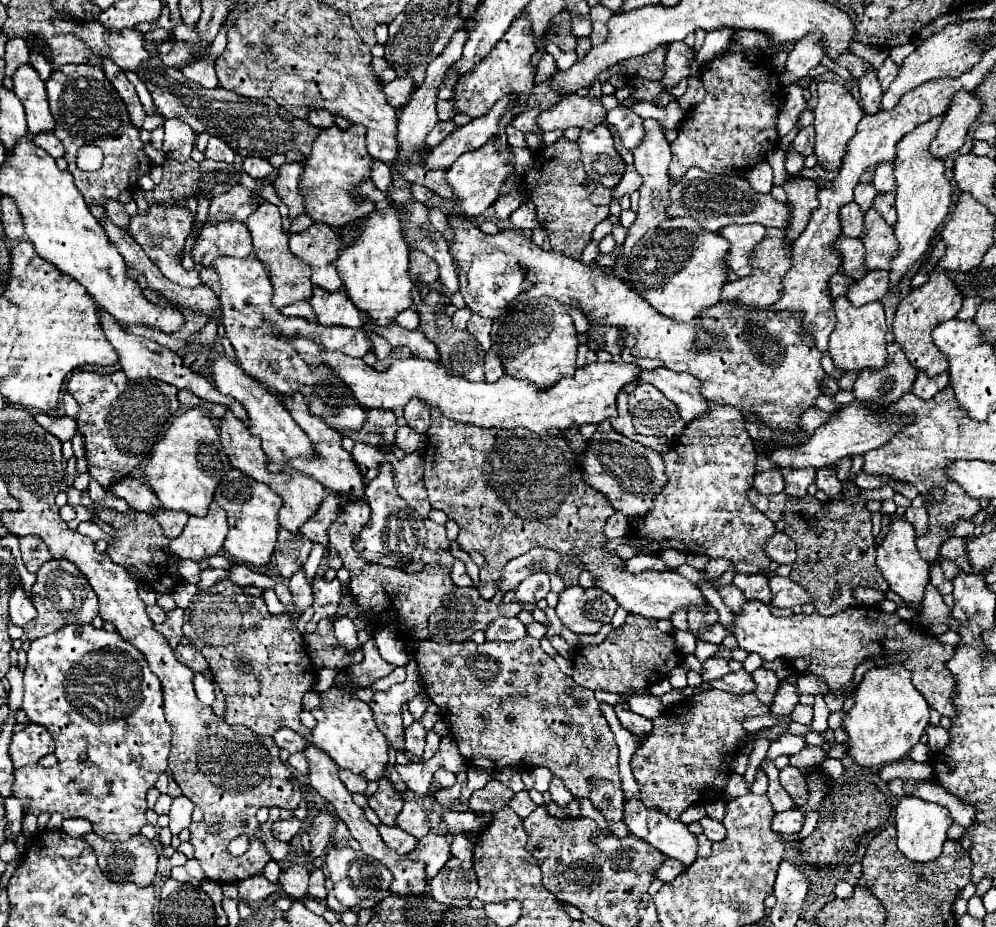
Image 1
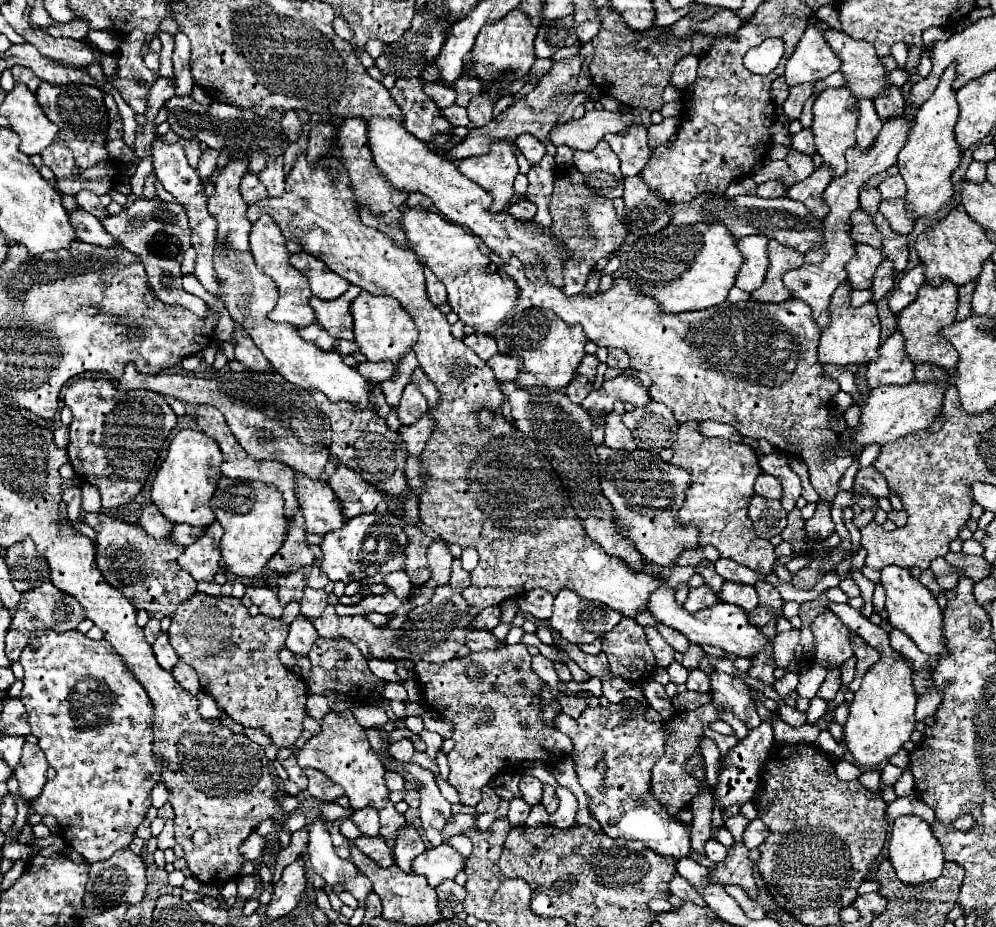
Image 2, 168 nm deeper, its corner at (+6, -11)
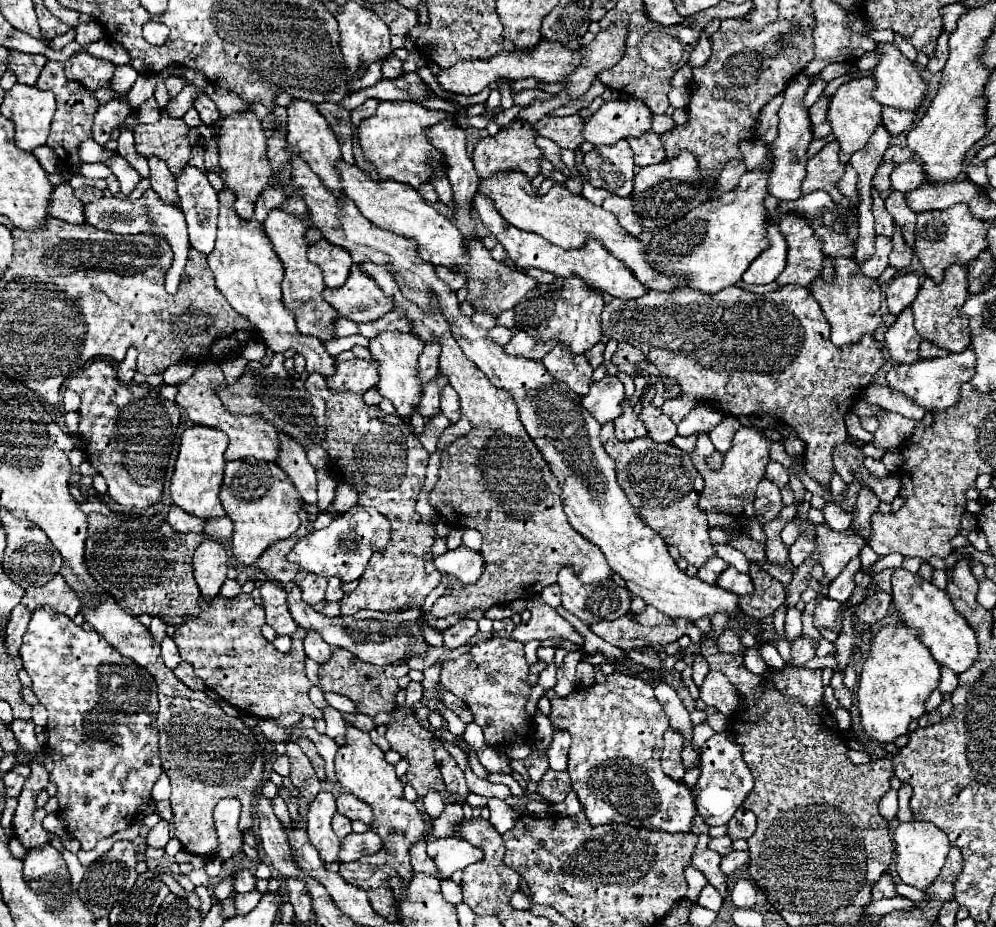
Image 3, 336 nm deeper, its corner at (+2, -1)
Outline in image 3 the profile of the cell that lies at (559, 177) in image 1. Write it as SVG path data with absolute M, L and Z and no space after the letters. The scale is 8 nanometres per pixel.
M608 196L602 204L604 210L612 212L620 226L630 234L630 236L638 236L642 232L642 224L640 218L636 216L634 208L632 208L632 200L630 198L620 198L620 196Z

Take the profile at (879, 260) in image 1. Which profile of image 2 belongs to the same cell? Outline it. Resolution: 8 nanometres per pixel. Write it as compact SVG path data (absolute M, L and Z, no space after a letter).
M880 212L874 214L874 224L876 224L876 228L880 230L880 234L884 238L884 246L882 246L884 256L890 256L890 260L894 260L896 272L902 272L906 268L906 264L908 264L908 246L906 246L908 242L906 242L906 236L894 232L890 228L888 220Z

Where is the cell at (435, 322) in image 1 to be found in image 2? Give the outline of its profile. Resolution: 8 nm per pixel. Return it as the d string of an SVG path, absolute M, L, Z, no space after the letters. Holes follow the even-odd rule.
M298 154L292 170L286 174L284 194L280 198L268 198L262 204L248 206L248 220L256 222L262 212L276 220L286 240L298 240L304 252L320 258L330 270L346 278L350 284L370 292L372 296L396 298L414 320L420 334L418 344L414 346L416 358L424 374L440 390L440 404L432 410L436 428L422 452L422 466L428 476L426 490L420 498L420 520L448 544L460 544L462 548L474 546L480 554L478 566L470 572L472 584L462 590L462 598L468 604L468 620L472 622L488 606L502 604L506 598L526 594L534 588L544 588L552 596L556 596L562 588L568 588L580 598L598 600L618 610L626 618L634 618L638 608L646 610L646 600L658 582L648 574L630 572L630 568L626 568L618 558L608 556L600 544L588 540L586 532L582 532L582 520L574 514L574 508L570 508L566 490L558 480L550 460L538 452L534 440L508 424L502 416L504 394L498 388L494 372L462 340L452 336L446 314L442 314L440 308L428 300L422 264L418 264L410 250L392 244L390 236L360 222L356 196L342 164L334 158L308 162L306 154ZM482 408L494 412L494 422L488 428L482 428L474 420L474 412L480 412Z

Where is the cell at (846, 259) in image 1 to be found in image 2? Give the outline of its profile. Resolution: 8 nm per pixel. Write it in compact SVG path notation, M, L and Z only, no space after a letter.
M856 244L856 254L846 266L848 270L848 280L852 282L852 288L856 290L866 290L872 286L872 276L882 262L882 250L876 250L866 244Z

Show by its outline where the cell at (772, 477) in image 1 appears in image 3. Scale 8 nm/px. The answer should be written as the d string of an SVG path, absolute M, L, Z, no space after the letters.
M770 462L768 466L766 466L766 478L770 480L770 482L774 482L776 486L784 486L784 484L788 484L788 470L780 464L780 462Z

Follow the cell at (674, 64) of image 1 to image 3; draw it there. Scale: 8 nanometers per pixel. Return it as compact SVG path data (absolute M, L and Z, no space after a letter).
M702 34L702 36L700 36L700 40L696 42L694 50L690 52L688 66L692 66L692 68L702 66L708 58L710 58L710 42L708 42L708 34Z

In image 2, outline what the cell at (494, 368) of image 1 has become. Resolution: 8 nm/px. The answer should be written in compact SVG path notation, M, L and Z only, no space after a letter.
M496 354L486 362L494 374L496 380L514 380L522 368L522 360L518 356L506 356L506 354Z

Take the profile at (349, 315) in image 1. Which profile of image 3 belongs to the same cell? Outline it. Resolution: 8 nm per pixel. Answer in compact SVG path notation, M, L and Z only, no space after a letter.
M356 264L352 266L342 288L326 288L322 296L342 318L350 318L352 322L374 322L394 308L394 302L378 288L374 280L362 274Z

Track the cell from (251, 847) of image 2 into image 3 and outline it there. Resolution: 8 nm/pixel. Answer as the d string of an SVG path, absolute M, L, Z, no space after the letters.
M224 798L214 808L214 822L218 832L218 852L216 856L228 860L242 852L244 846L244 832L238 830L238 820L241 813L241 803L236 798Z

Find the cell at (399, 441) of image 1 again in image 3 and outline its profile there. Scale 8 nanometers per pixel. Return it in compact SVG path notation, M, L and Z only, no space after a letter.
M438 376L436 380L432 380L426 388L424 388L424 394L420 398L420 414L422 418L430 418L430 416L436 416L440 412L440 388L448 384L448 380L444 376Z

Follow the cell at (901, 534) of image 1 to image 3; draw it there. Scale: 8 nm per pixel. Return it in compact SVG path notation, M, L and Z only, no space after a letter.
M896 568L892 574L892 598L902 624L918 632L918 638L924 642L924 646L930 650L938 664L952 668L956 674L972 666L978 656L974 630L954 610L950 596L944 590L932 586L932 582L922 580L918 574L912 574L904 568Z

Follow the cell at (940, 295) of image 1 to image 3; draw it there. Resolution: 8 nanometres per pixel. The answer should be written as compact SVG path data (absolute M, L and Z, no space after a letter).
M952 264L944 272L942 284L936 284L932 278L926 278L920 286L920 292L916 300L912 302L912 312L914 312L914 326L922 340L928 340L936 344L938 348L944 348L948 352L962 352L970 346L970 334L966 328L966 318L960 318L958 312L964 306L968 298L968 280L966 280L966 266Z

